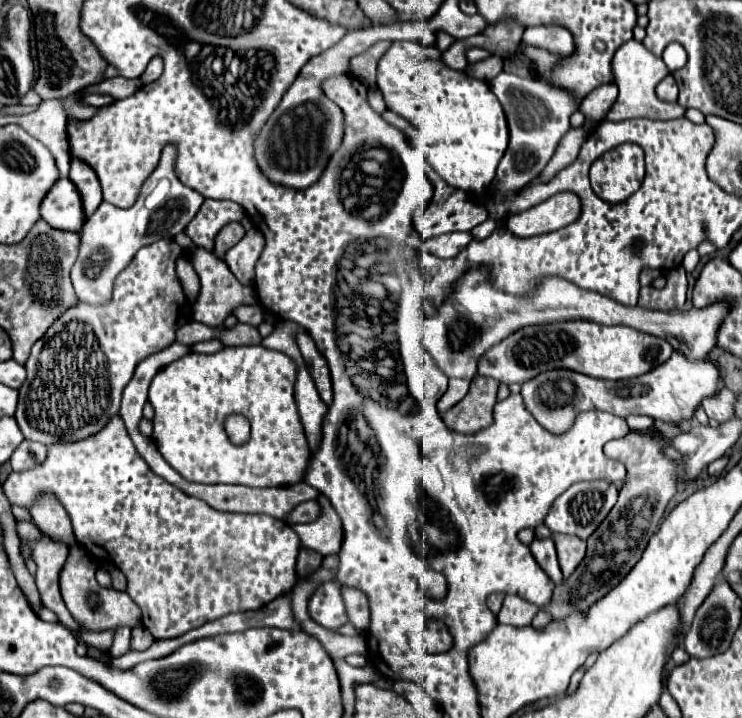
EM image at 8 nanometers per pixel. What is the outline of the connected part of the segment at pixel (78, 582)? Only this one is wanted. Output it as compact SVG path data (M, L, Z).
M73 545L67 557L67 563L61 573L61 595L63 601L73 615L73 619L85 631L109 631L117 627L139 627L141 625L141 609L131 601L127 593L117 589L105 589L96 580L97 564L81 545Z

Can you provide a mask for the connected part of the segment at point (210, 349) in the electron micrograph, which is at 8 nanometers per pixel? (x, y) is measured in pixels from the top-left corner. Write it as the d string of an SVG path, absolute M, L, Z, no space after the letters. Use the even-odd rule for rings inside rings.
M215 337L215 339L211 339L211 341L195 343L191 349L195 349L197 353L217 353L221 347L223 347L223 343L221 343L221 341L217 341L217 337Z

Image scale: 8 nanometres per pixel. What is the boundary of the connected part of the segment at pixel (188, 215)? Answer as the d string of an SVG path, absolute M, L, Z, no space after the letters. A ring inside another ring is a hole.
M165 145L157 169L145 181L145 185L141 189L141 197L137 199L137 203L133 207L119 209L119 207L111 205L111 203L103 201L95 213L87 219L85 227L81 229L79 257L77 257L77 261L75 261L73 269L71 269L71 281L73 281L75 293L77 293L77 297L81 301L87 301L91 305L105 305L107 301L111 301L111 293L113 293L113 287L115 287L115 277L131 263L137 249L141 249L143 245L151 245L151 243L155 243L155 241L159 241L163 237L173 237L177 233L177 229L185 229L187 223L199 211L205 197L199 195L197 191L193 191L191 187L183 185L177 179L175 159L177 159L175 145ZM163 177L167 177L169 183L171 183L169 193L167 193L167 197L163 199L163 203L157 209L149 211L145 207L145 199Z

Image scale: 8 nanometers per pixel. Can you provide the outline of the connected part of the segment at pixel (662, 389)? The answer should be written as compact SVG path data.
M673 349L673 355L665 365L659 365L641 377L623 381L603 381L567 369L545 371L525 381L521 387L521 395L527 411L545 429L559 435L571 427L577 413L587 409L607 411L623 419L627 415L649 415L653 419L667 423L685 423L693 419L695 411L701 407L705 399L715 397L721 391L721 381L723 373L717 363L709 361L709 357L695 361L687 359L687 355L681 353L679 349Z

